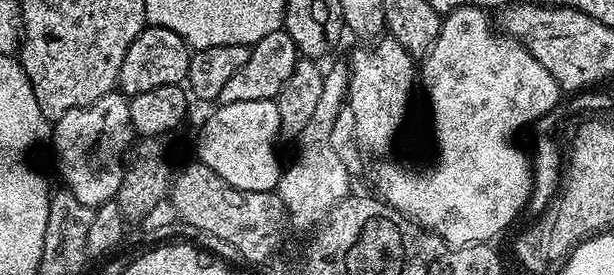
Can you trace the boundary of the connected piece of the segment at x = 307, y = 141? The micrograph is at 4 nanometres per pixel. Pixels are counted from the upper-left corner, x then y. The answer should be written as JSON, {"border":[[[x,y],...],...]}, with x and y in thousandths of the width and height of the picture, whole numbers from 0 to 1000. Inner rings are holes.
{"border":[[[565,233],[547,236],[541,255],[536,247],[529,262],[524,345],[518,356],[518,393],[513,396],[505,447],[498,447],[495,480],[485,502],[489,531],[484,535],[476,589],[471,600],[467,589],[456,633],[453,676],[456,735],[472,778],[474,815],[477,804],[489,833],[526,807],[531,778],[568,713],[567,669],[577,658],[575,633],[568,629],[555,549],[541,531],[541,491],[549,480],[546,436],[550,433],[555,385],[567,364],[568,269],[570,251]]]}

